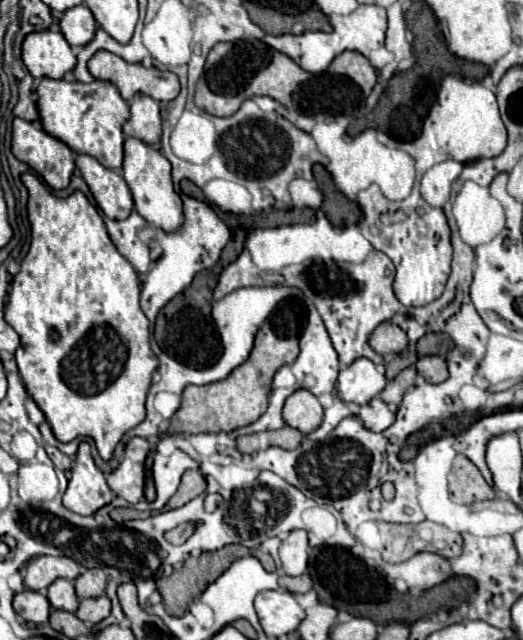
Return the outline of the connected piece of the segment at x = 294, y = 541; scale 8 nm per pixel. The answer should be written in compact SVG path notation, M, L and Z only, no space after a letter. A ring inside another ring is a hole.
M292 531L280 545L280 561L286 575L302 575L308 565L308 537L306 531Z

